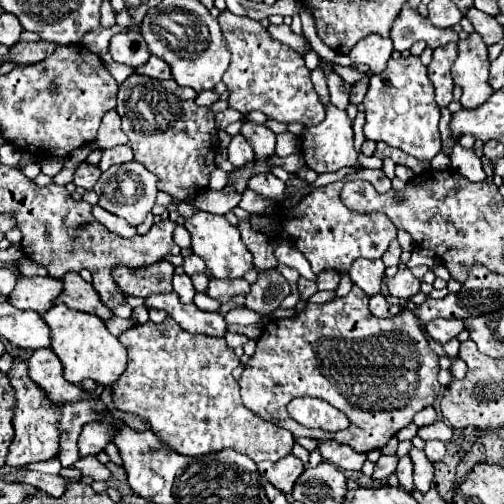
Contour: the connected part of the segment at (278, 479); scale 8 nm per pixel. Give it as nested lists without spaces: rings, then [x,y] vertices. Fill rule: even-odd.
[[[289,453],[287,457],[283,457],[281,461],[263,461],[259,463],[259,473],[263,477],[267,477],[279,491],[283,493],[291,493],[293,483],[297,481],[297,477],[303,473],[305,465],[299,457],[295,457],[293,453]]]

